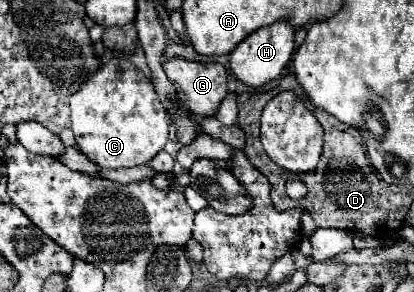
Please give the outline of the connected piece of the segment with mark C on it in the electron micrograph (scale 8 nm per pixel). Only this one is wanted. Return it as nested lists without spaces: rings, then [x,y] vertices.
[[[118,57],[102,63],[100,69],[70,97],[70,117],[80,151],[100,167],[118,169],[148,163],[168,139],[168,115],[158,93],[152,89],[152,81],[134,63]]]

